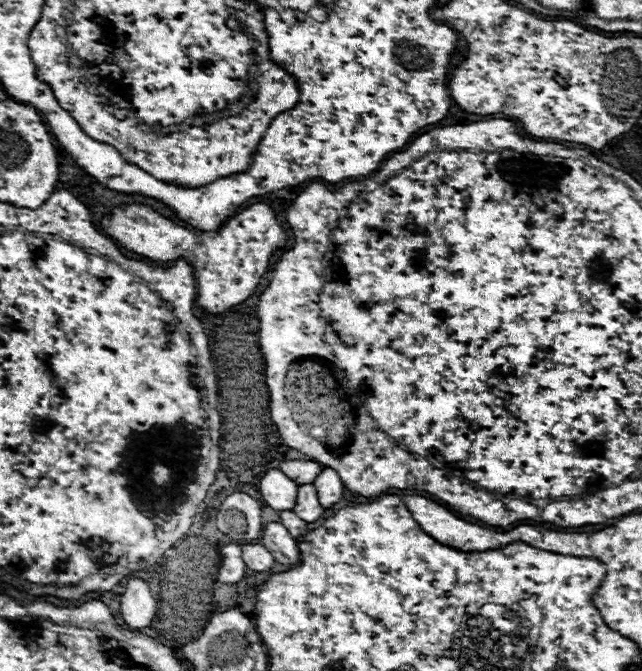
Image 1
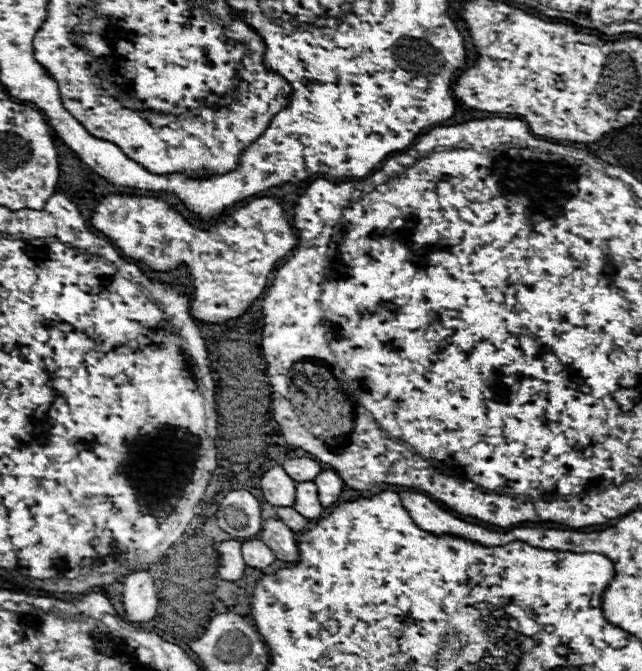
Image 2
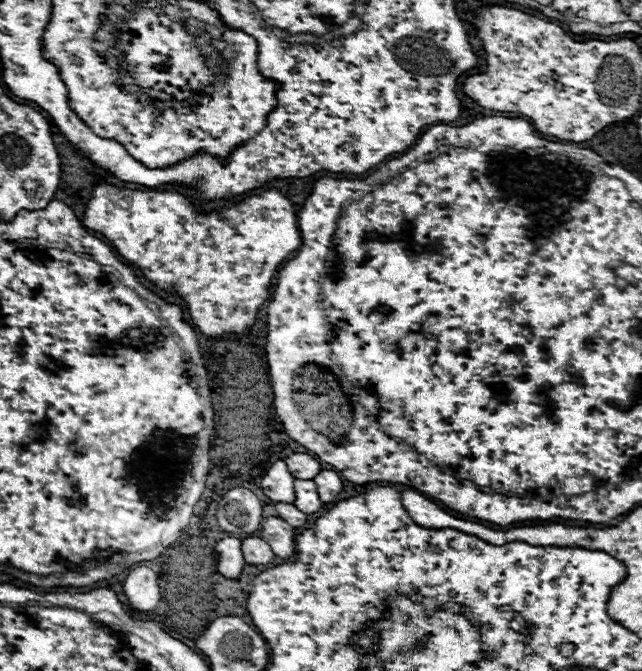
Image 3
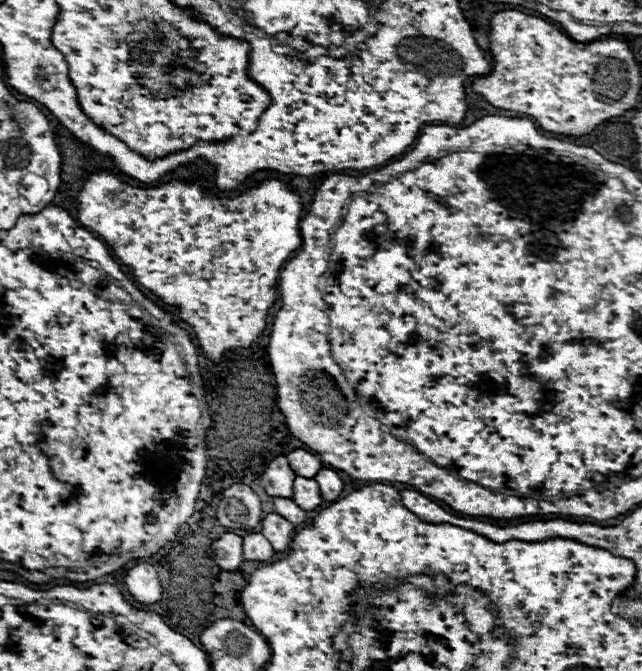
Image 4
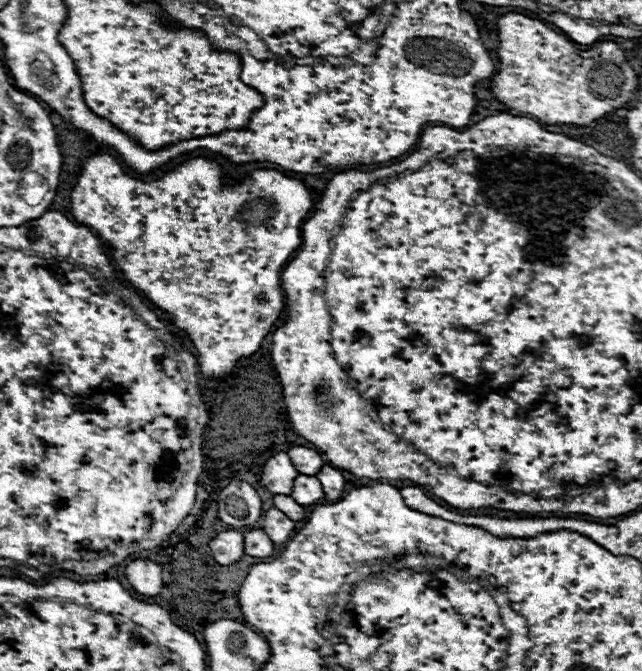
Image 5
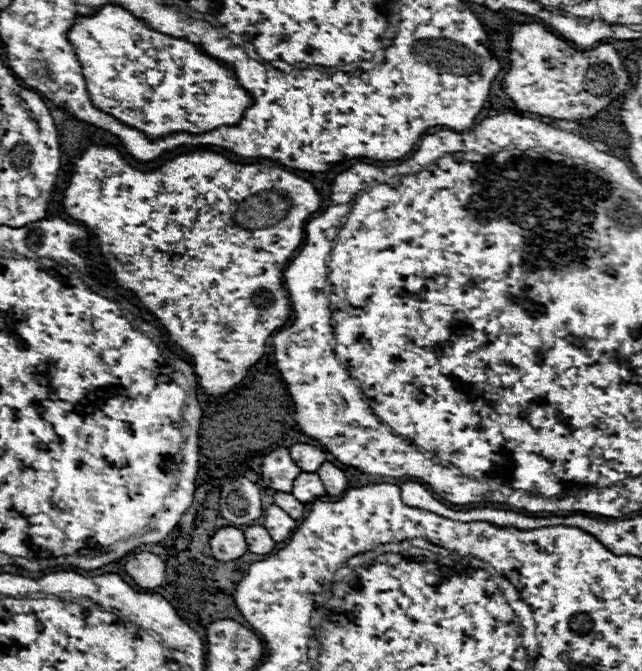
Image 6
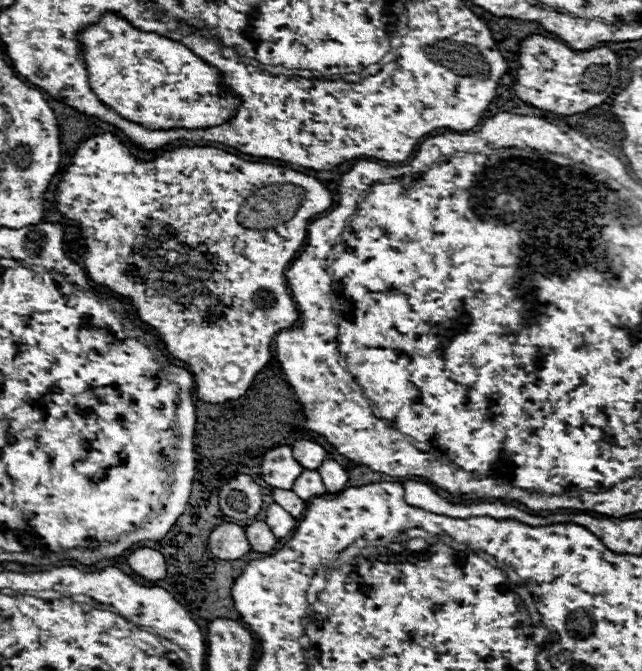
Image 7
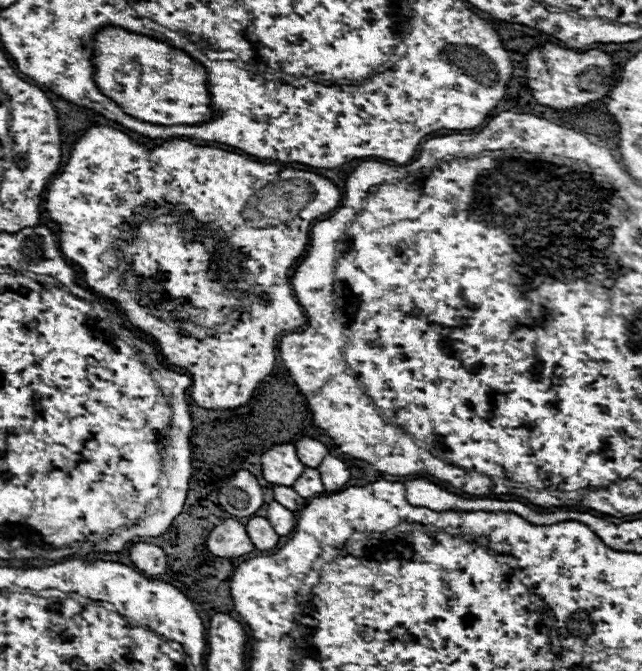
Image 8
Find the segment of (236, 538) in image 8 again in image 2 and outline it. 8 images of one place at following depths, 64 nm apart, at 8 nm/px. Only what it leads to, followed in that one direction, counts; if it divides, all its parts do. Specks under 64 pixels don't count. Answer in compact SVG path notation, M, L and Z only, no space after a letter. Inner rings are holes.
M238 540L220 542L218 554L220 554L220 566L218 566L220 578L228 580L228 582L240 580L244 574L244 568L246 568L246 562L240 552L240 542Z

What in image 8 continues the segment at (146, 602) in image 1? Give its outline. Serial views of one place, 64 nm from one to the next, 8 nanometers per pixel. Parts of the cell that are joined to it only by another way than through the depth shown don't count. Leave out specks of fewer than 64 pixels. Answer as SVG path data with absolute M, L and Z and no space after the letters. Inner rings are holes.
M136 542L130 548L130 560L138 570L142 570L148 576L156 576L156 574L166 572L166 554L160 546Z

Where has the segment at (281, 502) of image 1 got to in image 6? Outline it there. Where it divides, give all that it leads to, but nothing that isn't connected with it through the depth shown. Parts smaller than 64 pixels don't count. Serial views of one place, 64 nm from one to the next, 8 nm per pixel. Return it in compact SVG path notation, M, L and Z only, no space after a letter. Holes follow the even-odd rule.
M288 448L272 450L262 460L262 480L268 488L276 492L290 492L294 480L298 478L302 470L296 466L296 462L290 456Z

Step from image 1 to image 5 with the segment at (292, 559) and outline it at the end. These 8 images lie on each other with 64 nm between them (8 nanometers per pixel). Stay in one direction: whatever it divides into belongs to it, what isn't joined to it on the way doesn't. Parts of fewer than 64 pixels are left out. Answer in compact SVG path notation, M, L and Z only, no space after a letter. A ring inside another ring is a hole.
M270 508L270 510L264 514L262 530L266 530L266 534L270 536L270 540L272 540L276 546L286 544L286 542L292 538L294 528L296 528L296 522L290 520L290 518L286 518L278 508Z

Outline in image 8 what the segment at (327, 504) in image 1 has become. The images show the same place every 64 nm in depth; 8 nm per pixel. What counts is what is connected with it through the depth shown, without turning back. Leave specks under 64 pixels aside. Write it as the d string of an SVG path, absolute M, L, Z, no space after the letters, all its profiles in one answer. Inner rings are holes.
M328 454L322 460L322 464L318 466L318 470L322 474L322 482L324 482L324 488L328 492L342 490L346 486L346 482L350 480L350 468L342 460L338 460L336 456L332 456L332 454Z

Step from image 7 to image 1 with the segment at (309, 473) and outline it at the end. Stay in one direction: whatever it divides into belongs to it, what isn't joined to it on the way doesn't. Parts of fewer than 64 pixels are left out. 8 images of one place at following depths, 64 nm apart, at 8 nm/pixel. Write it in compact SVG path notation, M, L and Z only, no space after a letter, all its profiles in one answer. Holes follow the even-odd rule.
M302 484L298 486L298 498L294 512L304 520L304 522L314 522L324 514L322 504L318 502L318 494L314 484Z

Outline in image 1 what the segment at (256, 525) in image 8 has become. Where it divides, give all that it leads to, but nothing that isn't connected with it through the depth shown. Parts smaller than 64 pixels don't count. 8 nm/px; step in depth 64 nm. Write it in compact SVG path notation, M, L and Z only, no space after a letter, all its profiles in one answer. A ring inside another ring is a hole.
M260 542L242 546L242 558L244 558L244 564L256 572L264 572L274 564L274 556Z

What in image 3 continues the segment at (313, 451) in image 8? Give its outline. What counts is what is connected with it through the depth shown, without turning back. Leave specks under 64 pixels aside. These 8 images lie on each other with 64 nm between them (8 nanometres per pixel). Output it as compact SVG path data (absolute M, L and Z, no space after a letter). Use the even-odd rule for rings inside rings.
M294 452L286 458L286 464L290 468L290 472L296 476L296 478L302 478L302 480L312 480L320 470L320 462L310 456L310 454L304 454L304 452Z

